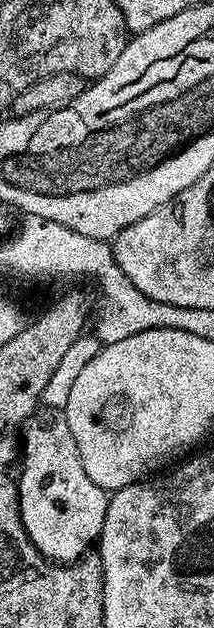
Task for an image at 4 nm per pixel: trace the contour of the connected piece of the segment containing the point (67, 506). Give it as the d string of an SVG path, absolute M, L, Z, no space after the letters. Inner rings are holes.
M39 407L26 420L20 433L21 461L22 474L17 474L16 484L28 539L50 561L69 563L85 557L102 534L110 498L107 490L88 479L84 463L80 463L80 451L76 451L76 439L72 439L68 419L61 408ZM44 421L48 421L48 427Z

